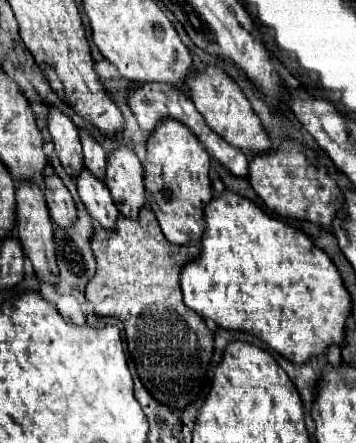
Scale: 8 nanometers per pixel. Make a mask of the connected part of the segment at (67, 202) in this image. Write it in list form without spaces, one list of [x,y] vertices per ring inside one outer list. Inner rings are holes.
[[[49,172],[43,178],[43,184],[45,184],[45,200],[53,220],[59,226],[69,226],[75,220],[75,202],[69,190],[65,188],[65,184],[55,172]]]

